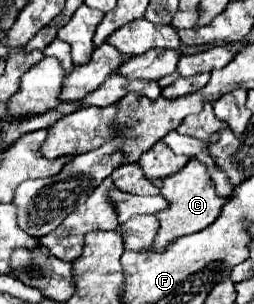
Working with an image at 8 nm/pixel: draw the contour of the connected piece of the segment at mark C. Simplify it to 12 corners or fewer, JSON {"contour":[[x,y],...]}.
{"contour":[[198,159],[156,179],[170,203],[156,215],[154,249],[202,231],[230,197]]}

